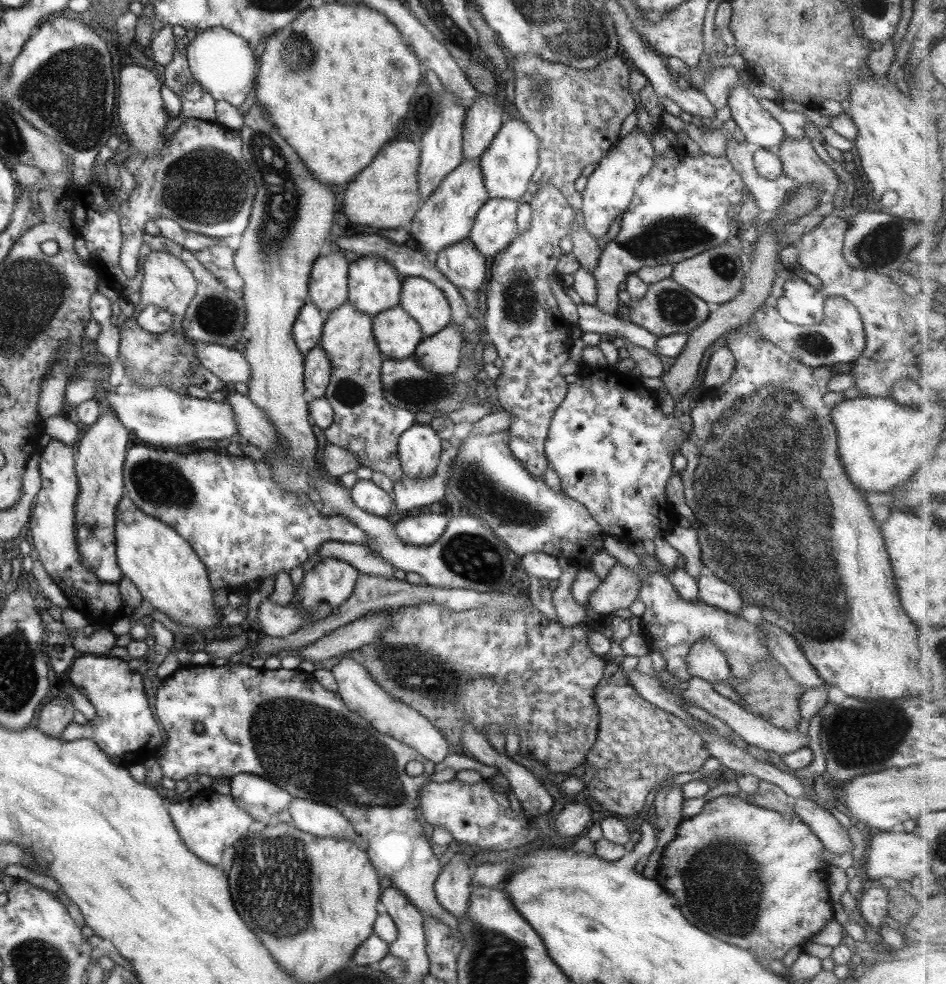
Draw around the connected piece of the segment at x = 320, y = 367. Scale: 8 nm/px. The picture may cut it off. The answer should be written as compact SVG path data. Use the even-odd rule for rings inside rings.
M317 344L315 348L309 350L303 356L304 372L303 372L303 386L304 399L307 402L323 396L323 390L327 388L330 379L330 367L326 362L325 352L321 346Z

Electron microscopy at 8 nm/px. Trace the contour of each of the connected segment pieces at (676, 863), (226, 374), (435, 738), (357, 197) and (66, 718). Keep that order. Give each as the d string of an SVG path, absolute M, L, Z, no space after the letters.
M722 794L711 801L707 801L697 815L681 820L677 825L675 836L671 843L667 844L665 851L661 853L659 870L656 878L653 879L659 883L659 886L667 894L673 896L676 900L676 905L679 907L679 912L687 919L687 922L690 922L699 930L711 934L713 938L719 938L723 942L731 942L733 946L738 946L742 949L754 950L756 952L754 958L759 960L759 962L761 960L766 962L769 958L783 958L789 948L803 945L807 938L817 934L829 921L833 920L833 902L830 900L830 894L827 890L827 869L825 869L828 862L821 857L823 848L817 836L811 833L811 829L803 821L799 820L795 814L793 817L783 817L781 813L765 809L763 806L753 805L744 796L735 797L729 794Z
M211 342L195 345L195 358L198 364L219 380L225 382L244 382L249 379L248 366L243 354L234 348Z
M343 655L330 671L337 683L336 695L340 697L342 704L349 711L357 713L357 716L363 718L371 728L395 740L401 740L403 744L411 746L413 750L417 750L434 763L441 762L450 753L443 735L424 716L411 710L409 706L403 706L401 702L395 702L385 692L381 692L379 686L371 682L367 670L363 670L363 666L359 666L354 659Z
M401 140L391 142L379 150L379 154L365 166L353 182L345 186L343 196L343 214L355 226L361 224L361 230L369 227L375 229L408 228L420 207L419 184L417 182L417 169L419 163L419 150L413 142Z
M61 694L37 710L33 725L43 735L59 739L63 728L72 721L73 714L74 709L70 700Z

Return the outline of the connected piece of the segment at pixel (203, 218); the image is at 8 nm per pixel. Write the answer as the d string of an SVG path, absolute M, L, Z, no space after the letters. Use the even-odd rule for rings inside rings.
M190 119L164 141L164 148L155 157L134 154L124 159L125 170L139 178L139 185L120 203L118 212L121 227L118 266L126 280L137 272L139 246L147 221L169 218L185 231L211 238L242 235L248 224L256 186L247 162L242 160L241 148L237 127L227 130L219 124Z

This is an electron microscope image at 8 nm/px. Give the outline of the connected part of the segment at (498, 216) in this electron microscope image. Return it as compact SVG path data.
M488 198L479 208L468 240L473 242L475 250L481 256L495 256L519 235L516 228L517 207L518 203L515 200Z

